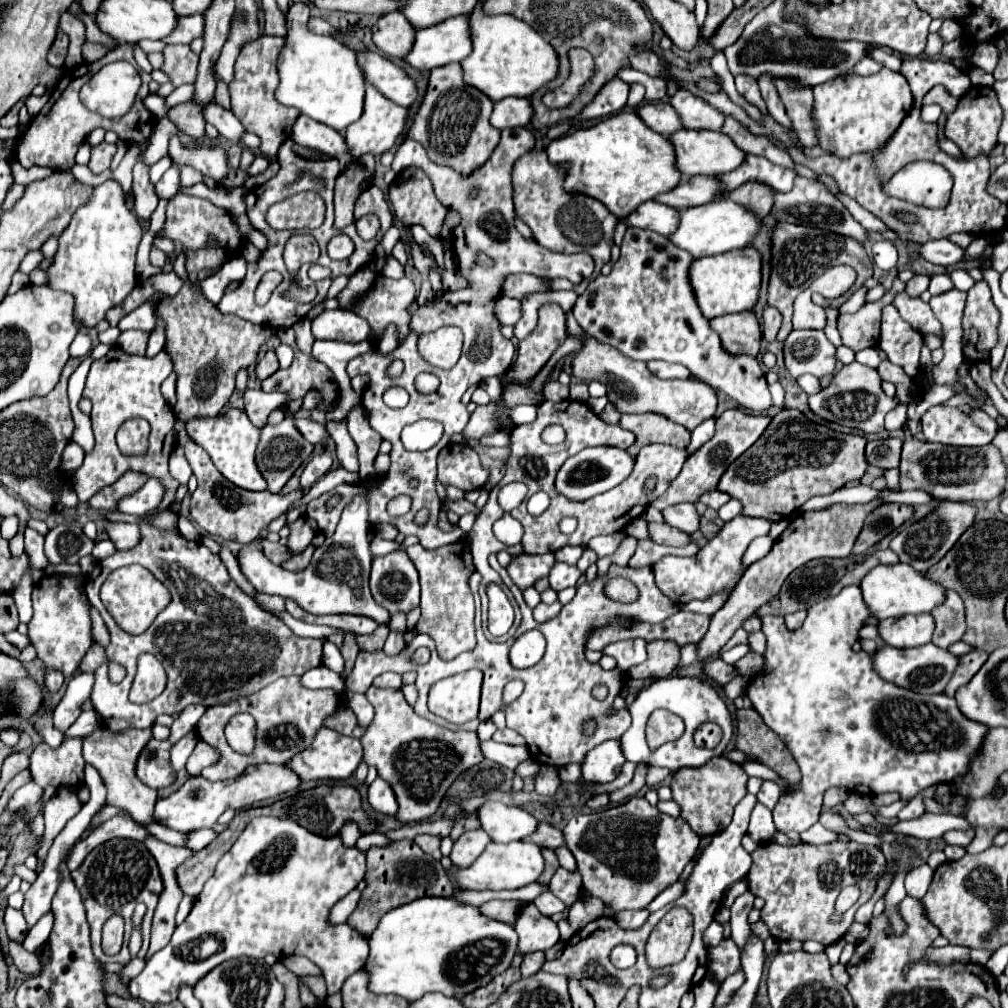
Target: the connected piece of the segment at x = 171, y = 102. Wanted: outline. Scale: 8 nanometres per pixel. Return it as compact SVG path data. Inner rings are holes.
M189 84L189 86L179 86L179 88L175 88L167 98L165 98L165 104L171 108L171 106L177 106L179 102L185 102L185 100L189 100L193 96L193 86Z

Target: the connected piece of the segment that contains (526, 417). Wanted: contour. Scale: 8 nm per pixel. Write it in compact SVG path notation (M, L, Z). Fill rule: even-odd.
M519 404L515 408L509 408L509 418L515 422L515 424L527 424L527 422L533 422L535 420L535 406L529 406L529 404Z

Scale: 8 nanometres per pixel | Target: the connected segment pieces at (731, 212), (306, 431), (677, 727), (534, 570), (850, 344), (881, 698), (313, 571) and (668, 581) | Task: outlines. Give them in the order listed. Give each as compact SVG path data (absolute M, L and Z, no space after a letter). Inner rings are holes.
M723 198L723 200L713 200L707 204L683 210L679 214L677 230L667 238L677 248L689 252L693 258L703 258L703 256L715 256L715 254L723 254L723 252L747 246L753 240L753 236L759 232L759 224L761 220L753 212L745 210L743 206L737 206L729 198Z
M295 418L295 428L303 434L303 438L311 444L323 444L327 440L327 430L323 424L313 422L311 418Z
M665 709L655 710L646 725L646 739L651 750L678 739L684 732L683 720Z
M517 554L511 558L507 572L511 580L523 590L525 586L533 586L535 580L549 576L553 564L555 564L553 554Z
M895 278L895 286L879 302L865 304L855 314L841 314L839 316L839 334L841 334L843 346L847 346L851 350L863 350L863 348L877 346L881 310L883 310L883 306L891 304L891 300L897 292L903 292L903 290L905 290L905 284L899 278Z
M845 586L837 596L829 596L817 604L813 604L809 608L809 614L803 622L801 628L797 630L789 630L785 626L785 620L783 616L769 616L769 614L757 614L759 620L761 620L761 632L765 634L767 638L767 650L763 652L763 668L757 676L753 676L747 684L747 690L745 694L749 696L749 700L753 702L753 708L761 714L763 722L785 742L787 750L791 752L791 756L795 758L797 766L801 772L801 780L796 785L788 785L786 780L783 780L777 775L771 768L759 764L759 762L743 762L741 768L745 770L745 774L749 776L759 776L763 780L774 781L782 791L786 791L789 794L781 794L779 798L779 804L775 806L773 810L773 820L775 820L775 826L779 832L803 832L807 830L811 824L815 824L819 820L819 812L821 812L821 800L823 800L823 792L829 788L829 786L847 786L851 792L857 792L857 794L883 794L883 792L899 792L903 800L911 800L915 794L919 794L921 790L925 790L927 786L943 780L943 782L951 782L955 776L961 776L965 770L967 770L967 762L969 758L977 752L977 746L981 746L981 738L985 738L985 730L989 730L987 726L981 726L979 722L969 722L959 710L957 710L957 704L953 702L953 698L945 696L945 694L917 694L913 690L907 690L907 688L899 688L891 682L885 682L883 678L879 678L877 674L873 674L873 666L871 666L871 656L869 654L855 654L851 650L851 630L853 628L861 628L863 626L863 620L869 618L869 610L865 610L865 602L861 598L861 590L859 586Z
M353 496L345 506L341 520L335 528L333 538L327 538L313 554L309 566L301 572L281 570L277 564L269 562L259 546L259 540L245 544L239 552L239 566L247 580L263 594L281 596L283 600L297 602L309 614L359 614L373 618L377 624L389 626L391 616L381 608L369 592L369 570L371 570L371 550L373 528L369 524L369 504L363 496ZM249 552L253 552L249 556Z
M737 516L733 520L729 520L727 524L723 524L723 528L719 530L719 534L709 540L705 546L699 548L697 556L673 556L667 554L661 560L657 560L653 564L653 574L655 574L655 584L657 588L669 596L675 604L685 604L689 600L707 600L713 594L725 590L725 588L733 588L737 584L737 580L741 578L743 570L741 570L741 556L747 550L747 546L757 538L769 532L771 522L763 520L763 518L745 518L745 516Z

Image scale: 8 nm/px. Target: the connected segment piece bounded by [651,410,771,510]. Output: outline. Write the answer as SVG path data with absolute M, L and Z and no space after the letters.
M743 410L723 412L717 418L715 436L709 442L705 442L695 454L691 454L687 458L681 474L675 478L675 482L669 486L669 490L663 496L659 496L659 500L651 502L651 506L655 506L657 510L663 510L665 506L673 506L673 504L681 504L681 502L697 502L705 490L717 488L717 482L719 482L721 474L727 470L727 466L759 440L759 436L765 432L769 422L771 422L771 418L767 414L759 416L759 414L749 414Z

